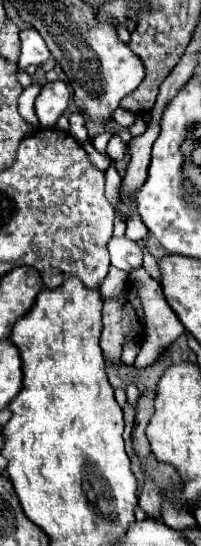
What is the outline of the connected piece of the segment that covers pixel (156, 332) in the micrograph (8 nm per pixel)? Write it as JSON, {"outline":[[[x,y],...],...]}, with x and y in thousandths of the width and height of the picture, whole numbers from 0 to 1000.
{"outline":[[[687,489],[687,493],[657,493],[647,500],[647,522],[677,522],[677,537],[706,551],[706,566],[716,566],[716,595],[726,595],[726,614],[716,614],[716,625],[706,625],[706,639],[677,654],[677,665],[667,672],[677,676],[706,676],[706,672],[736,672],[776,661],[776,654],[806,647],[806,639],[826,639],[856,625],[876,625],[905,610],[915,610],[915,599],[896,592],[896,584],[876,581],[876,573],[846,566],[846,559],[826,555],[816,548],[816,537],[806,537],[806,526],[776,511],[746,507],[746,500],[716,493],[716,489]]]}

